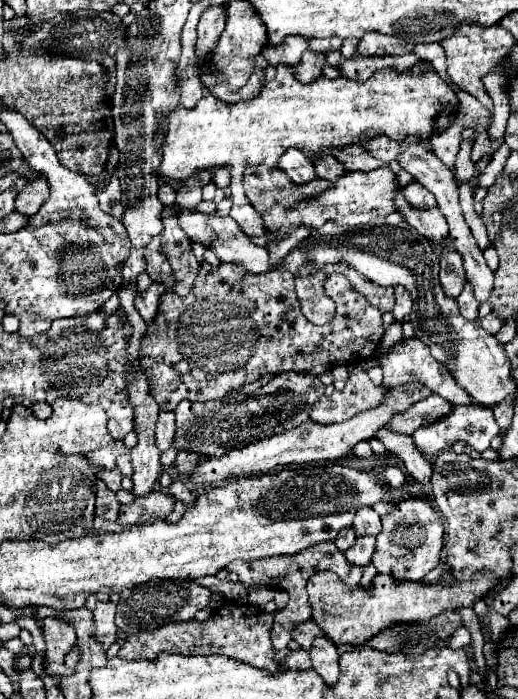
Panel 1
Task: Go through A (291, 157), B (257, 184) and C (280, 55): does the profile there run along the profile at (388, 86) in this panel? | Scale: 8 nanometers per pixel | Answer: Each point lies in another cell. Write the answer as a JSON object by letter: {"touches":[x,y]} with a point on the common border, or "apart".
{"A":{"touches":[299,149]},"B":{"touches":[243,183]},"C":{"touches":[283,64]}}

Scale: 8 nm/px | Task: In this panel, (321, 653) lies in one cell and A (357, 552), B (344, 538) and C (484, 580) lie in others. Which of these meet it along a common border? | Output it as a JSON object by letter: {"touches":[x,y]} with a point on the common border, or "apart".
{"A":"apart","B":"apart","C":{"touches":[331,640]}}

